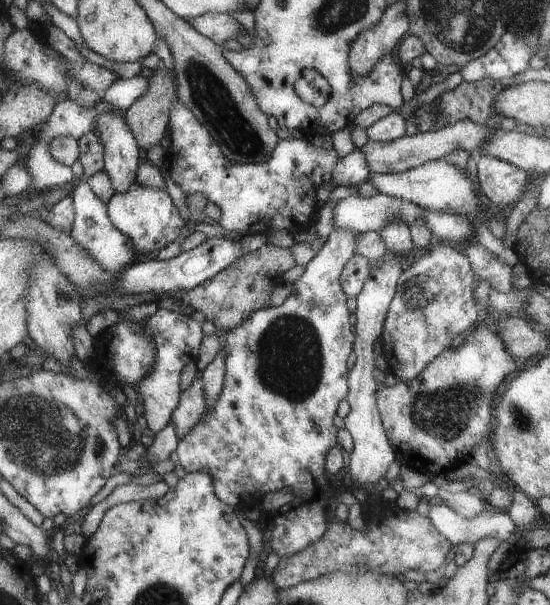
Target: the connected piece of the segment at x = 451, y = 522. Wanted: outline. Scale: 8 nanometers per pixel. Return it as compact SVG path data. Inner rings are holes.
M445 504L431 506L429 520L456 546L464 543L475 545L485 536L509 541L514 531L514 524L506 511L489 507L477 517L467 519Z

